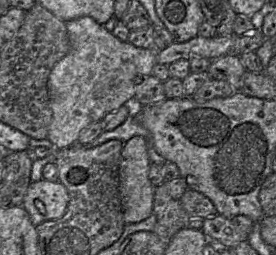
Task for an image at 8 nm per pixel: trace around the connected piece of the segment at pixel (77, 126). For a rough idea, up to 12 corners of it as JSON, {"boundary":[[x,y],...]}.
{"boundary":[[69,20],[47,139],[75,145],[152,75],[159,52]]}

